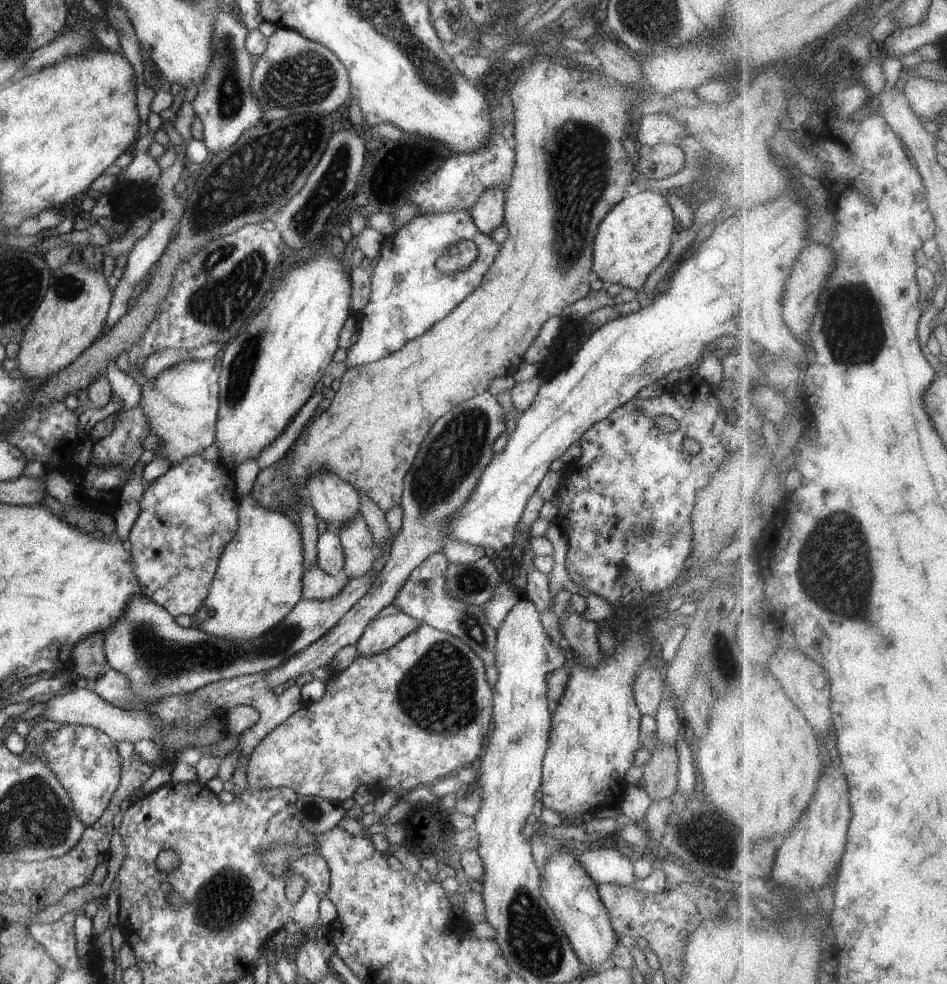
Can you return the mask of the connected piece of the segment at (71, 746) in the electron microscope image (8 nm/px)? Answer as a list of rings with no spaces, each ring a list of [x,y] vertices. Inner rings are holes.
[[[64,724],[60,732],[32,750],[35,758],[44,758],[48,762],[50,770],[66,789],[74,812],[84,826],[92,826],[100,820],[118,788],[123,761],[118,753],[118,743],[94,726]]]

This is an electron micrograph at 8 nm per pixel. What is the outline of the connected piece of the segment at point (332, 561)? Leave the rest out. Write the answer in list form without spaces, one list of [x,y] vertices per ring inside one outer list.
[[[328,530],[319,534],[316,543],[318,552],[318,566],[330,576],[341,576],[345,563],[345,554],[341,540],[336,531]]]

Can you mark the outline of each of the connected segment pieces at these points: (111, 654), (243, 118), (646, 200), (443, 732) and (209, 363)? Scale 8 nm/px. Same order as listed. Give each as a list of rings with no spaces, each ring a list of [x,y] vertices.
[[[377,562],[362,578],[347,580],[346,588],[338,596],[328,600],[301,598],[292,608],[292,612],[270,632],[260,635],[256,640],[240,642],[216,638],[194,627],[181,627],[159,604],[144,595],[134,596],[128,600],[126,614],[116,618],[116,622],[105,634],[104,668],[124,674],[136,700],[142,706],[152,706],[166,696],[190,695],[200,687],[220,680],[270,671],[334,628],[343,614],[369,593],[380,567],[381,563]]]
[[[230,11],[216,12],[216,24],[212,32],[212,64],[208,68],[208,76],[204,76],[202,84],[198,87],[198,94],[192,102],[194,114],[203,126],[202,142],[210,155],[230,148],[248,128],[254,128],[256,124],[266,121],[260,104],[256,102],[250,90],[251,74],[256,60],[246,52],[244,46],[249,31],[244,23],[234,19]]]
[[[641,191],[616,204],[598,225],[593,244],[593,277],[600,278],[606,286],[622,284],[639,290],[650,272],[662,264],[670,252],[670,242],[676,230],[676,217],[664,193]]]
[[[420,625],[386,652],[376,656],[357,656],[346,670],[333,672],[325,682],[326,690],[320,702],[302,703],[296,713],[289,716],[280,726],[272,729],[260,744],[254,747],[254,751],[249,756],[247,770],[250,788],[252,790],[291,788],[299,796],[312,795],[328,802],[341,804],[352,797],[361,784],[366,784],[370,790],[391,788],[401,795],[417,787],[432,786],[435,782],[449,777],[456,770],[473,767],[473,763],[479,760],[480,754],[482,756],[482,746],[484,746],[484,738],[489,734],[493,711],[493,690],[486,681],[484,667],[482,660],[462,639],[430,625]]]
[[[220,355],[210,360],[182,360],[156,378],[143,384],[138,404],[148,418],[150,435],[160,438],[155,456],[168,460],[170,466],[180,464],[188,456],[202,454],[216,440],[216,420],[219,410]]]

